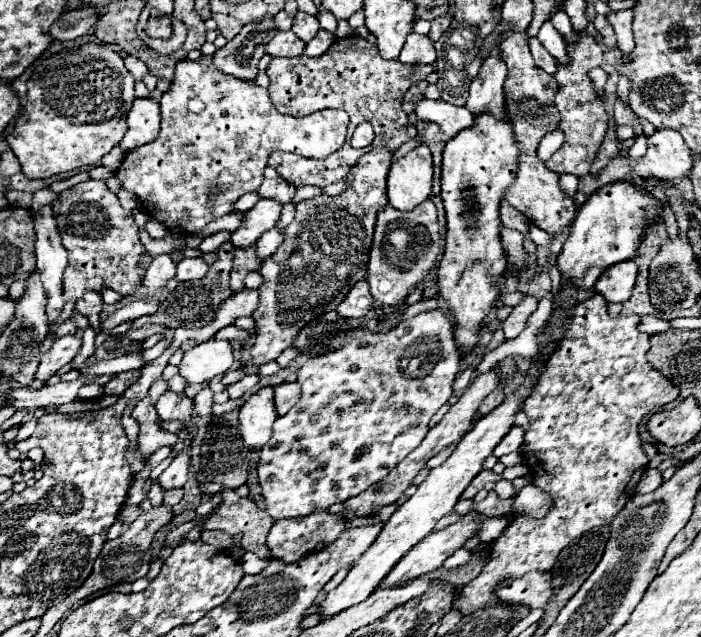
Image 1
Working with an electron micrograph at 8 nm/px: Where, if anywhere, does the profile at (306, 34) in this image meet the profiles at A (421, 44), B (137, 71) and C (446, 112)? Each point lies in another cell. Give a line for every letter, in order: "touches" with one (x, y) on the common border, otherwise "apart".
A: apart
B: apart
C: apart

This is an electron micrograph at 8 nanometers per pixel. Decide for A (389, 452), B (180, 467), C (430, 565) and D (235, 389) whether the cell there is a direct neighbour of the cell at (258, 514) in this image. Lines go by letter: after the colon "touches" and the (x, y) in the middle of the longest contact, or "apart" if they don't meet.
A: touches (268, 513)
B: apart
C: apart
D: apart

